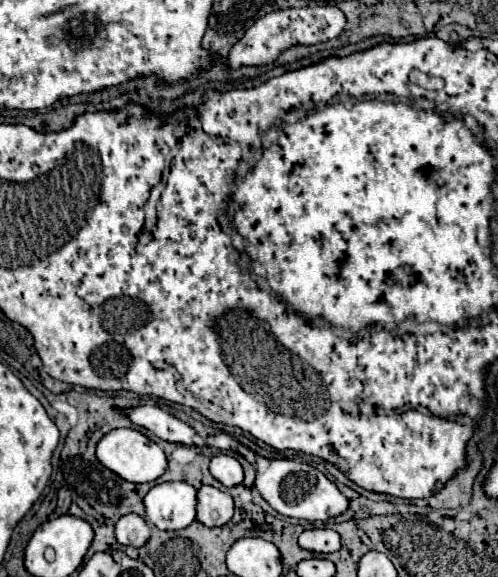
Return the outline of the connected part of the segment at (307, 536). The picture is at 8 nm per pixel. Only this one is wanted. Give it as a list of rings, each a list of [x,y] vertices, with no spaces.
[[[306,529],[300,533],[300,547],[328,555],[340,551],[340,535],[334,529]]]

